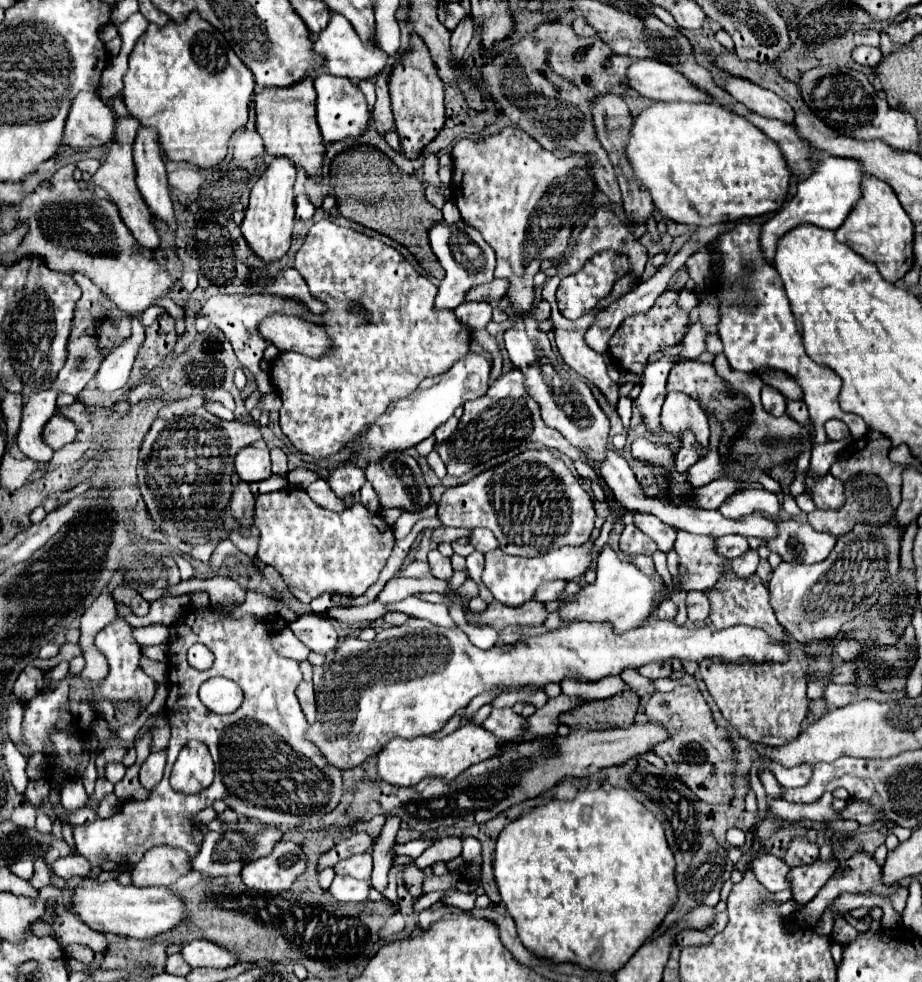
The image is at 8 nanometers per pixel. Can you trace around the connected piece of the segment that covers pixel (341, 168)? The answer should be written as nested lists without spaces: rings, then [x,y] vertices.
[[[358,146],[334,158],[330,168],[330,186],[334,188],[338,210],[344,218],[400,242],[414,254],[414,258],[430,276],[438,280],[444,278],[444,268],[440,266],[428,242],[428,230],[432,224],[442,222],[442,212],[426,202],[424,184],[416,176],[402,174],[382,152],[368,146]]]

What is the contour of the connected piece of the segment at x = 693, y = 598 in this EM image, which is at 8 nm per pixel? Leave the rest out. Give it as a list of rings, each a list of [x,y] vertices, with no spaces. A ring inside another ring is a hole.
[[[690,592],[686,596],[686,610],[688,610],[688,618],[696,626],[706,624],[706,618],[708,618],[708,612],[710,612],[710,602],[708,602],[706,594],[704,592]]]

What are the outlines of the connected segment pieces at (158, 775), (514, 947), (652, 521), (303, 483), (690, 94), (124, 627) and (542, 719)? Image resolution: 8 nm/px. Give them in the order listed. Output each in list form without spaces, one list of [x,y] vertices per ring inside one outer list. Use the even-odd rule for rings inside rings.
[[[152,752],[148,756],[148,760],[142,764],[142,768],[140,768],[140,784],[146,790],[152,790],[162,780],[164,764],[166,764],[166,752]]]
[[[474,908],[470,914],[474,918],[482,916],[482,918],[488,918],[490,922],[494,922],[500,928],[500,940],[502,940],[502,944],[512,952],[512,956],[516,956],[516,960],[520,960],[520,964],[526,964],[526,966],[530,966],[530,964],[550,964],[546,960],[538,960],[536,956],[532,956],[524,948],[524,944],[520,942],[518,934],[516,934],[516,926],[514,926],[514,920],[512,920],[510,914],[498,914],[492,908],[484,908],[484,910],[482,908]]]
[[[634,514],[634,524],[644,530],[656,544],[658,550],[668,554],[674,548],[676,542],[676,530],[668,528],[668,524],[664,524],[662,520],[658,520],[656,516],[648,516],[648,514]]]
[[[296,468],[292,472],[288,472],[288,482],[300,488],[306,488],[308,484],[312,484],[312,472],[304,470],[304,468]]]
[[[636,60],[628,68],[628,82],[640,96],[658,102],[712,102],[712,96],[680,76],[672,66],[658,60]]]
[[[116,620],[116,622],[112,622],[112,624],[108,624],[104,630],[100,630],[98,632],[98,636],[96,636],[96,648],[108,658],[108,662],[110,662],[110,674],[108,674],[108,678],[102,682],[102,686],[98,688],[110,702],[114,702],[114,700],[128,700],[128,698],[140,698],[138,700],[138,704],[142,706],[142,708],[146,708],[148,706],[148,702],[152,700],[152,696],[154,696],[154,690],[156,690],[156,684],[154,684],[154,680],[150,678],[150,676],[146,676],[144,672],[142,672],[142,668],[138,666],[138,660],[140,660],[140,656],[142,656],[142,652],[140,652],[140,646],[134,642],[134,638],[132,638],[132,628],[124,622],[124,620]]]
[[[560,694],[556,698],[550,698],[536,714],[526,718],[526,738],[544,736],[544,734],[556,734],[558,730],[558,716],[584,704],[584,698],[572,698],[566,694]]]

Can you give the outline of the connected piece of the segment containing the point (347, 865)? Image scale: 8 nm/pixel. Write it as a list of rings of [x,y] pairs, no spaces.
[[[366,852],[366,854],[356,854],[348,860],[340,860],[340,864],[334,866],[334,872],[358,880],[368,880],[372,874],[372,856]]]

